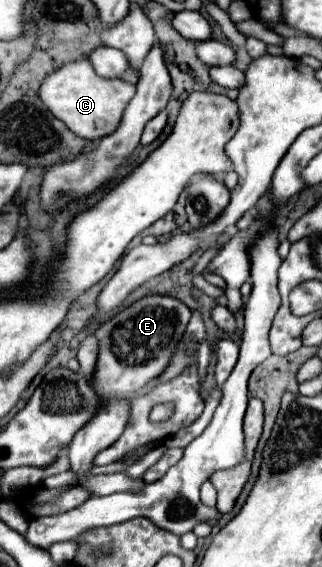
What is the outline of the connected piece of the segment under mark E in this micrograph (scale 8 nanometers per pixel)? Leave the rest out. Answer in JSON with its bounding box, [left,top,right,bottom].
[68,296,190,496]

